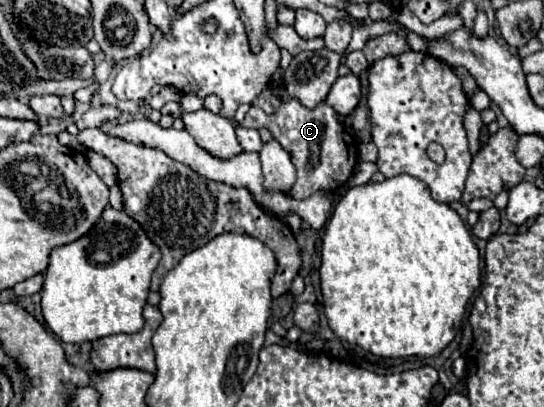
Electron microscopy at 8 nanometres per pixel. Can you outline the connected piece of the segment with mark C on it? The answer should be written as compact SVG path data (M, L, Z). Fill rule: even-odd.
M289 99L283 101L273 115L265 115L259 107L251 107L241 125L269 129L273 139L277 139L281 147L291 155L291 161L295 163L297 169L297 183L291 189L293 199L307 199L317 191L331 191L331 183L333 191L337 191L341 187L341 163L343 163L343 183L351 177L353 167L357 163L357 145L353 137L345 131L343 123L339 121L339 113L325 101L321 101L315 109L307 109L297 99Z

